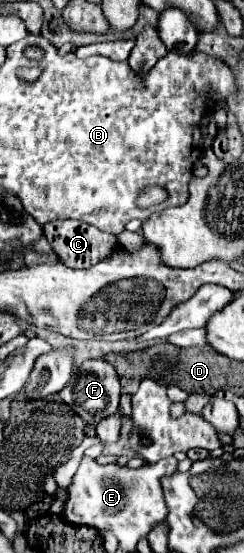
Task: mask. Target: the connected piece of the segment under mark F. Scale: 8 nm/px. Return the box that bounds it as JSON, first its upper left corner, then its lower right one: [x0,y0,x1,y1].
[60,360,120,424]

